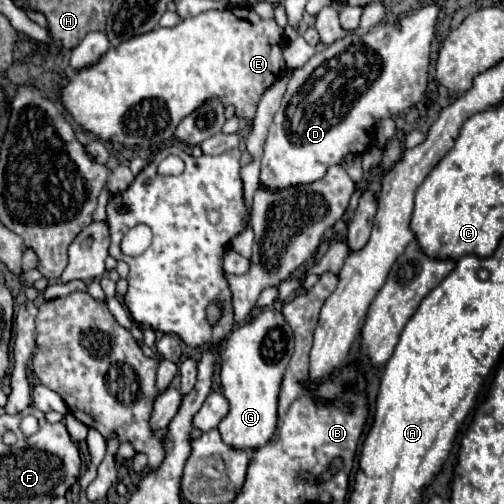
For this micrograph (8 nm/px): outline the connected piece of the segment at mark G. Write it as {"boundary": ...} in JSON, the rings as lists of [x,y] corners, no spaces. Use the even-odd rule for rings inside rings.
{"boundary":[[[262,310],[254,322],[234,326],[222,346],[220,380],[224,396],[230,402],[230,412],[218,424],[218,432],[234,450],[262,448],[276,430],[278,394],[282,376],[294,352],[294,336],[280,310]]]}

